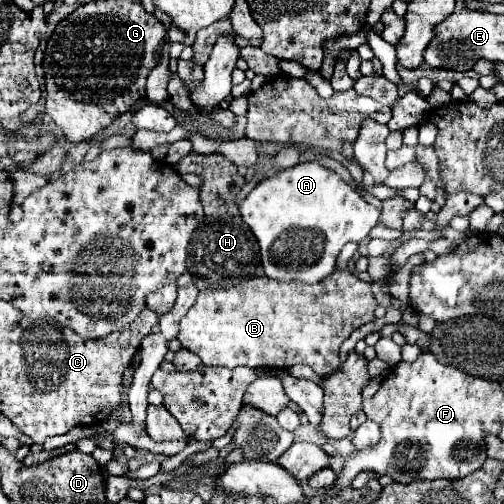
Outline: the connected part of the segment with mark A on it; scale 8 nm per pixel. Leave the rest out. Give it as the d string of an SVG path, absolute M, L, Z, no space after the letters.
M298 163L272 177L266 177L256 189L246 195L244 201L240 201L238 209L242 221L258 239L264 273L272 279L300 279L306 283L316 283L328 277L336 267L336 257L342 251L344 243L360 243L364 237L368 237L380 215L380 211L374 205L366 203L344 179L340 179L332 169L320 163Z

